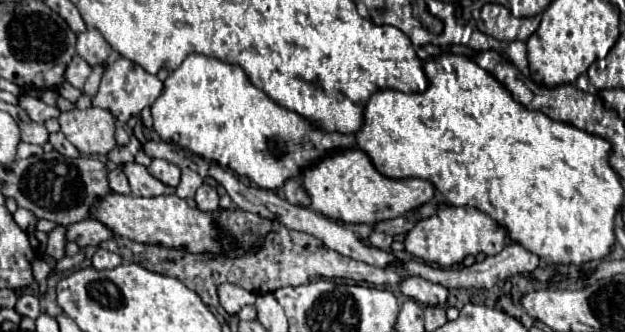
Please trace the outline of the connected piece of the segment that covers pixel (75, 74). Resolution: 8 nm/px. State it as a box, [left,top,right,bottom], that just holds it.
[65,55,91,89]

